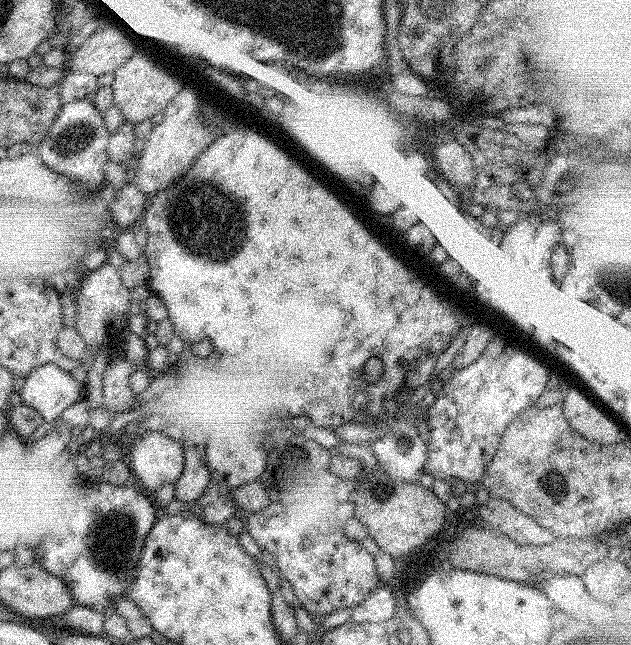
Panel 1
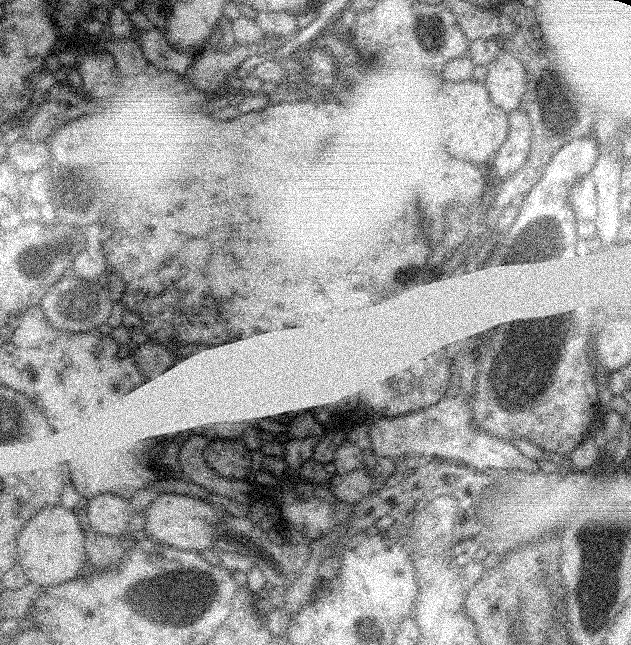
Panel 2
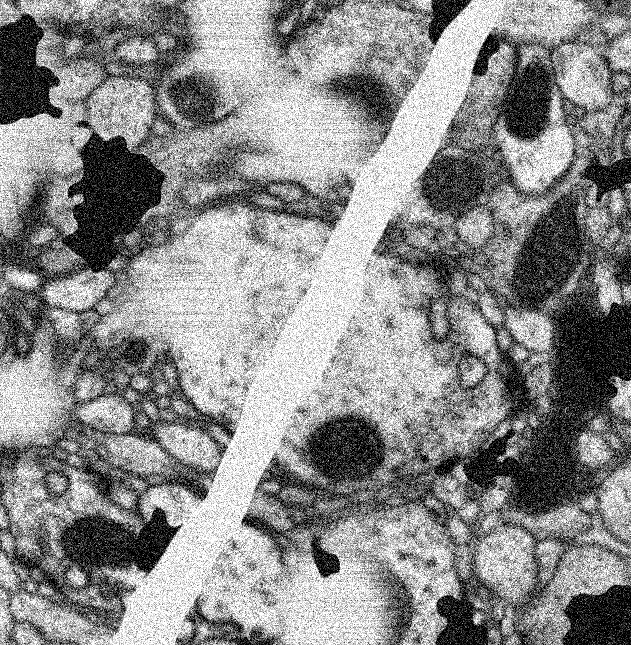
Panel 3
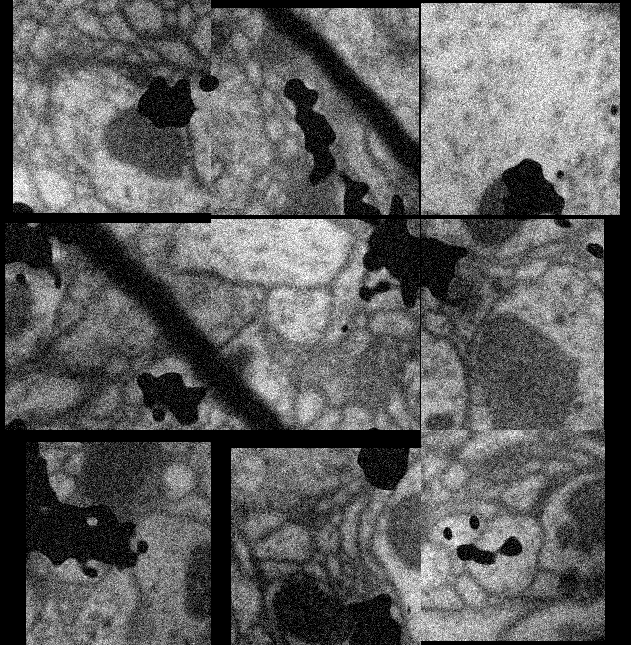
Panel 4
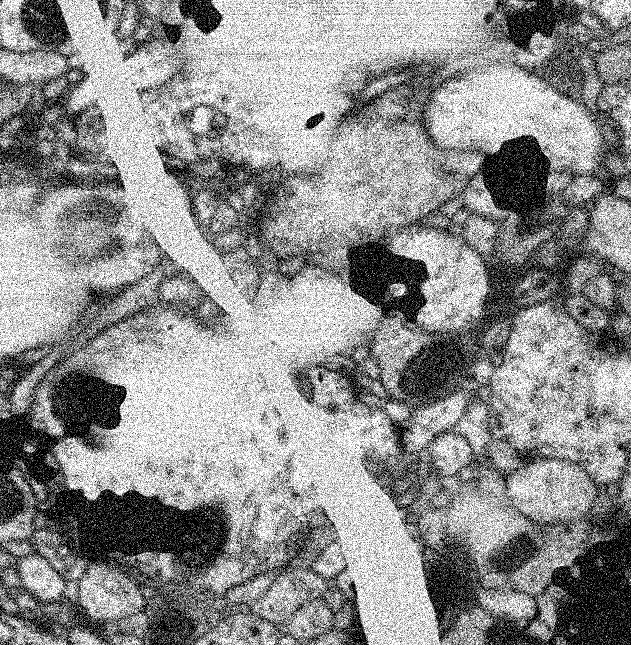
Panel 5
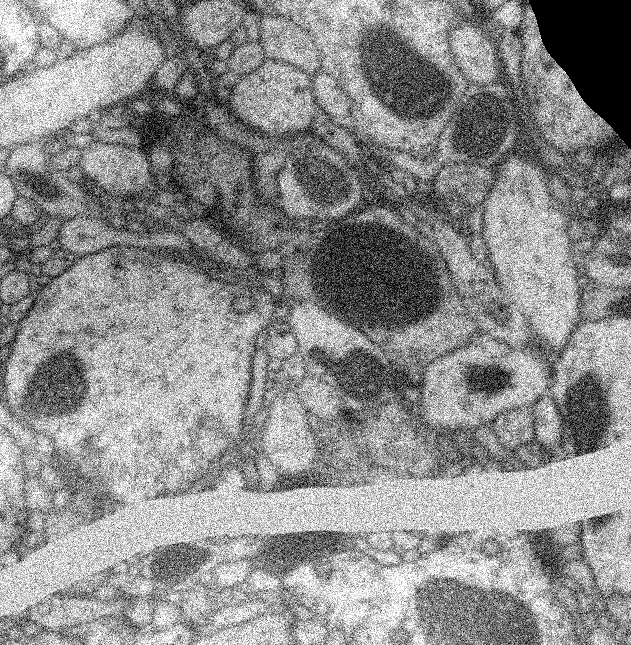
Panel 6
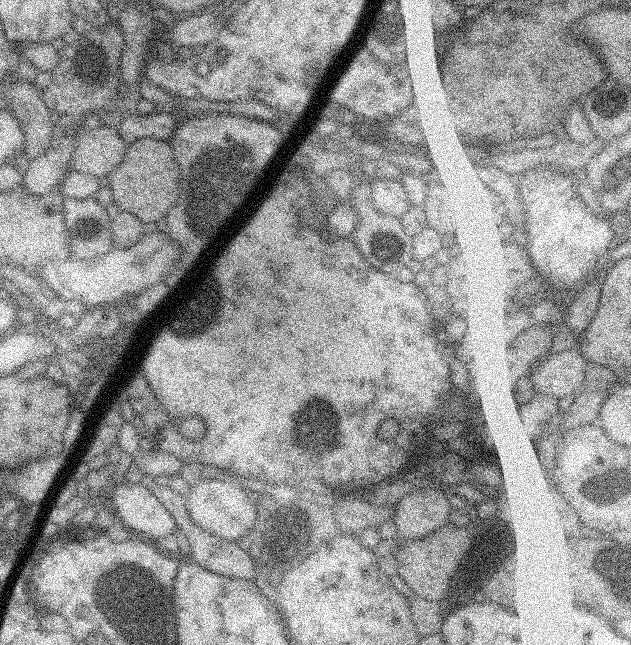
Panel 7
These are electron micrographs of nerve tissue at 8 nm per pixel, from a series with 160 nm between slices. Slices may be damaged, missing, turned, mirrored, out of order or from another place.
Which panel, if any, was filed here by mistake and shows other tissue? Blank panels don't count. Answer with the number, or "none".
none

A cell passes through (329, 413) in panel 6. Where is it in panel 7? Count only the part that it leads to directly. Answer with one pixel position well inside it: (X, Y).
(444, 212)

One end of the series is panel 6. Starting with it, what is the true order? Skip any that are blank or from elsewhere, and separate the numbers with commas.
6, 3, 4, 5, 7, 1, 2

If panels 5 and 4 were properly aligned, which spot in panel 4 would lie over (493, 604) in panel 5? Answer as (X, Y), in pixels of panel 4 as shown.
(168, 488)

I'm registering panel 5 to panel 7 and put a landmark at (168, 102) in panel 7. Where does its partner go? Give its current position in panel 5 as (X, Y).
(34, 177)

